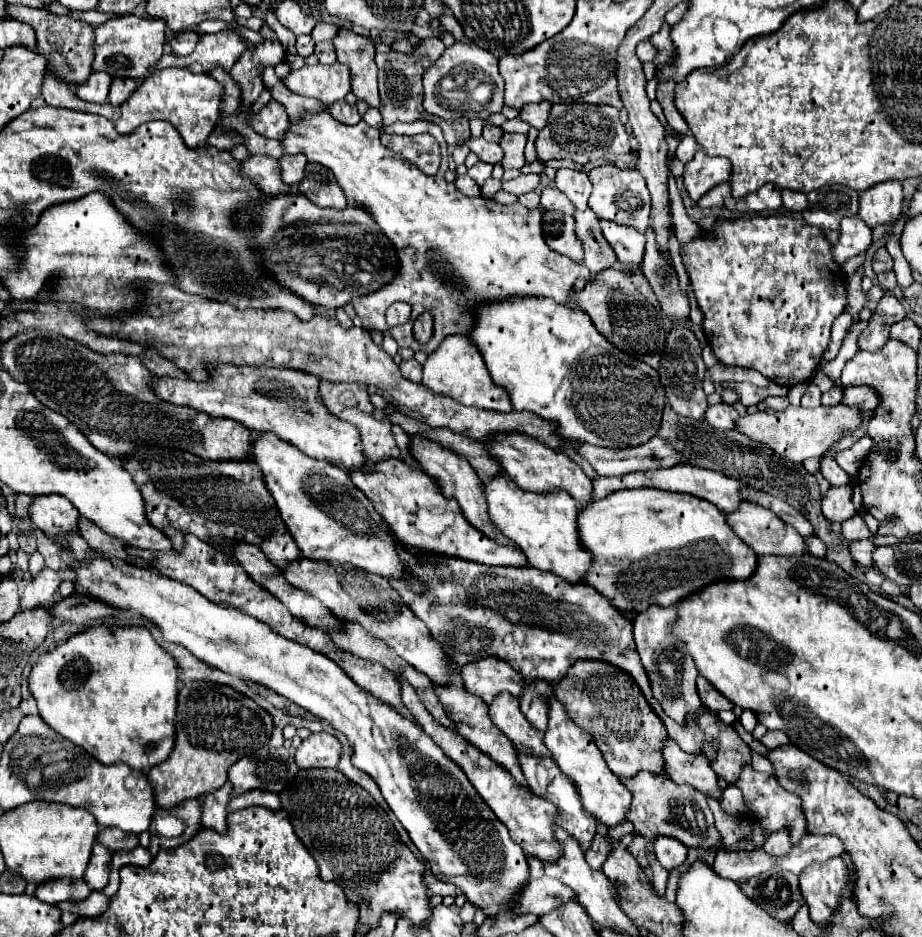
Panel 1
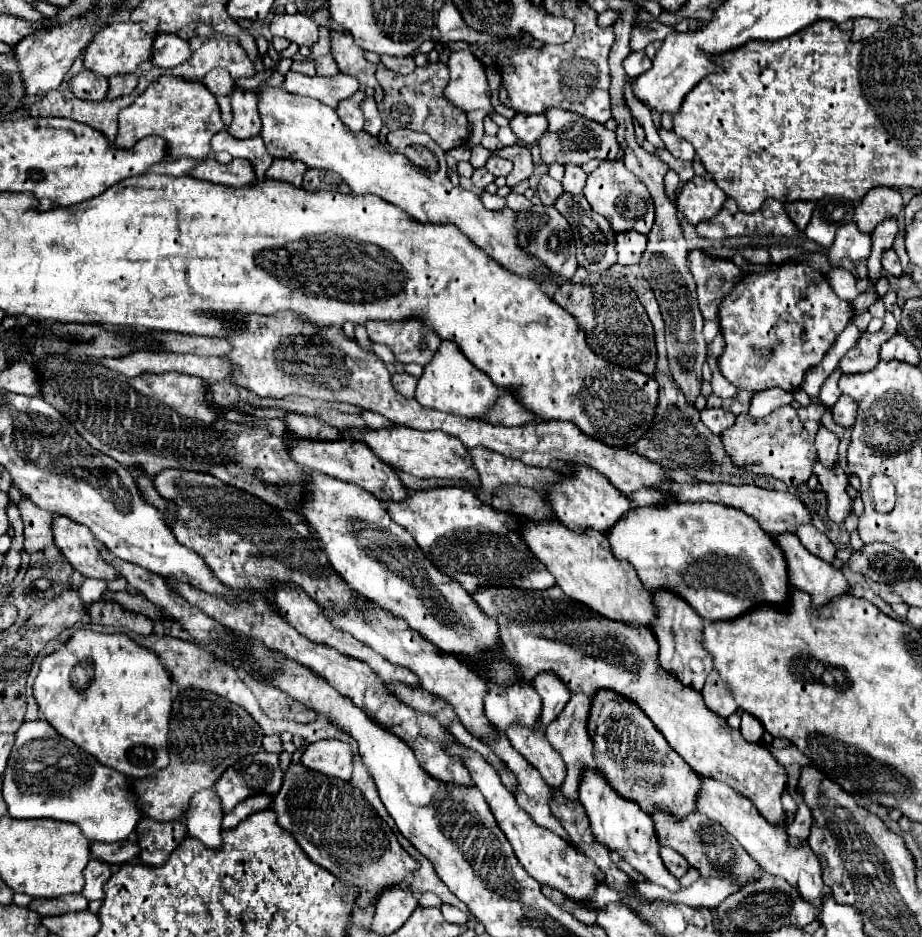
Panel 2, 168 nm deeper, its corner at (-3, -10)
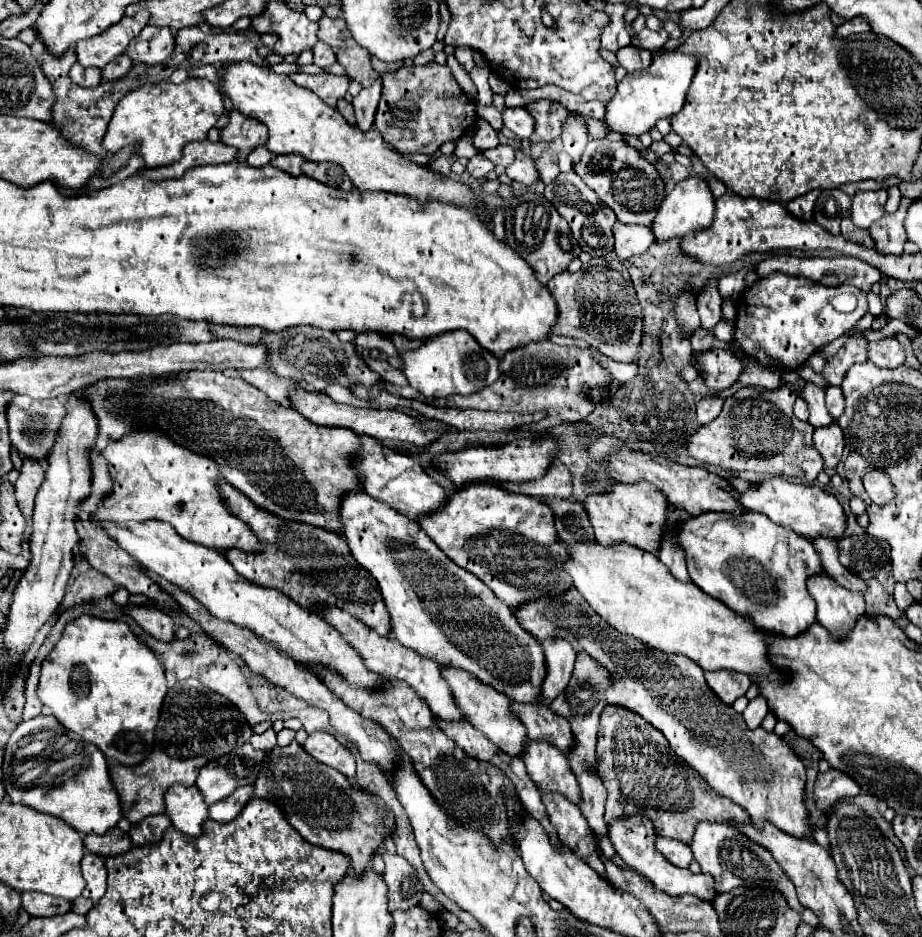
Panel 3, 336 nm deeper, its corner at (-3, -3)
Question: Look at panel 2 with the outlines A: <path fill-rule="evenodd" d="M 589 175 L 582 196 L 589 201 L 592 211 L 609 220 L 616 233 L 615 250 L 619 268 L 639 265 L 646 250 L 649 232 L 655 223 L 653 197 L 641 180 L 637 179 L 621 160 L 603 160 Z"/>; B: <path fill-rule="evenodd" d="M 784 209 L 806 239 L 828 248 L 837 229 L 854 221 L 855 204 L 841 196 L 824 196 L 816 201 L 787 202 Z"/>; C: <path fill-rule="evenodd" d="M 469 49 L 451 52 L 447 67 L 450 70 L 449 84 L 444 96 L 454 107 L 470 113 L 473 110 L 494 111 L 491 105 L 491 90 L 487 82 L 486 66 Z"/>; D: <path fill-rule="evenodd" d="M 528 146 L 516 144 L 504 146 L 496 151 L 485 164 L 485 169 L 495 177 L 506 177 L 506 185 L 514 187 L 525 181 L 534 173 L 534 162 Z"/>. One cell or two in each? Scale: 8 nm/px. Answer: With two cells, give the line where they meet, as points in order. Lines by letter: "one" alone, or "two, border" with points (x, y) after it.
A: two, border (616, 233), (633, 230), (647, 235)
B: two, border (816, 201), (810, 217), (803, 233)
C: one
D: two, border (496, 155), (504, 157), (512, 164), (506, 176)

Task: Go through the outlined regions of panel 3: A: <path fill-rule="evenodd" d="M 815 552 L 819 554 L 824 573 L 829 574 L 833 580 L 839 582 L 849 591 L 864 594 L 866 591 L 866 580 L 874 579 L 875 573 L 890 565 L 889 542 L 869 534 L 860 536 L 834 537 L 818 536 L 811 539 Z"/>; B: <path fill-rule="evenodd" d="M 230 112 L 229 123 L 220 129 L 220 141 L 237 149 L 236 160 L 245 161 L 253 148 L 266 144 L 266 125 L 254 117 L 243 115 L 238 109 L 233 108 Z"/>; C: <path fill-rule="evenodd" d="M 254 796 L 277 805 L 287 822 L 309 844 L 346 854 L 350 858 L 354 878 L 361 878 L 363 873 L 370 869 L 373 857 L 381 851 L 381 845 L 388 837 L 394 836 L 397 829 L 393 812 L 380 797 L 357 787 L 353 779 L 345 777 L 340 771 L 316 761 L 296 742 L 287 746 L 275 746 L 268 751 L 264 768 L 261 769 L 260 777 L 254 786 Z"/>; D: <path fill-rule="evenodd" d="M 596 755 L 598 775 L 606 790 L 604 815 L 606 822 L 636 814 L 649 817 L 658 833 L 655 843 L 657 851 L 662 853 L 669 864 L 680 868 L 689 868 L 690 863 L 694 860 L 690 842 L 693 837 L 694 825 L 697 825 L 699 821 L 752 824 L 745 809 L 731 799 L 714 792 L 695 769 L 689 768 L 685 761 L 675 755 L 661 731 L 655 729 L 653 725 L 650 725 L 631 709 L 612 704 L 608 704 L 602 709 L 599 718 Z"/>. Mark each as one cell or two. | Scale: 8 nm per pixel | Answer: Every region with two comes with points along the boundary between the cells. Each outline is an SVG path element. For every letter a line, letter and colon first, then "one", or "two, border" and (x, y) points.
A: two, border (839, 539), (837, 541), (838, 560), (846, 568), (865, 580)
B: one
C: one
D: two, border (658, 836), (669, 836), (689, 844)

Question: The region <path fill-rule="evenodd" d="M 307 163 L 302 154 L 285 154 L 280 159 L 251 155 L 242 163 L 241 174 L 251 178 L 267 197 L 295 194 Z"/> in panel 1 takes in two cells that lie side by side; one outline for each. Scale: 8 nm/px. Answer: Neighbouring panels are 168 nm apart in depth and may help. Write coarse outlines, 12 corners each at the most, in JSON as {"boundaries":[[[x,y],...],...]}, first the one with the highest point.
{"boundaries":[[[302,154],[279,159],[282,180],[298,185],[308,159]],[[251,155],[241,174],[267,197],[297,193],[282,180],[279,159]]]}

